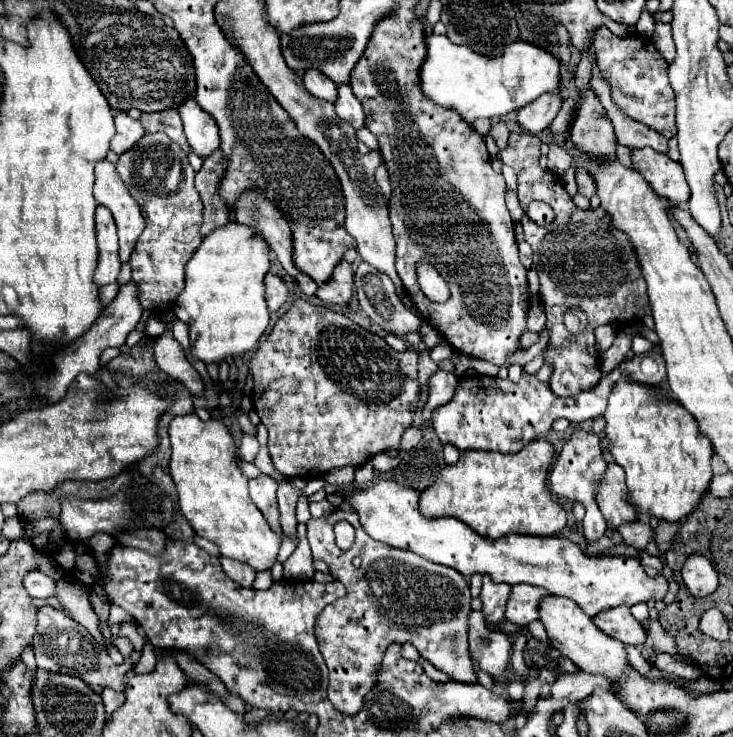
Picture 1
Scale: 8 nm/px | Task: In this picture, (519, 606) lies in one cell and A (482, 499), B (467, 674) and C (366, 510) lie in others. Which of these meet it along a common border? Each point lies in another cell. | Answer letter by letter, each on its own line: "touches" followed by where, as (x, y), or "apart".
A: apart
B: apart
C: touches (533, 585)

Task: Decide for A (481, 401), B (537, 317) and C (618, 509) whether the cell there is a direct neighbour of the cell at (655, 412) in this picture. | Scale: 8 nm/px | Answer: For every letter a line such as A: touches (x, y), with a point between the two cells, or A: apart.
A: touches (632, 380)
B: apart
C: touches (627, 489)

